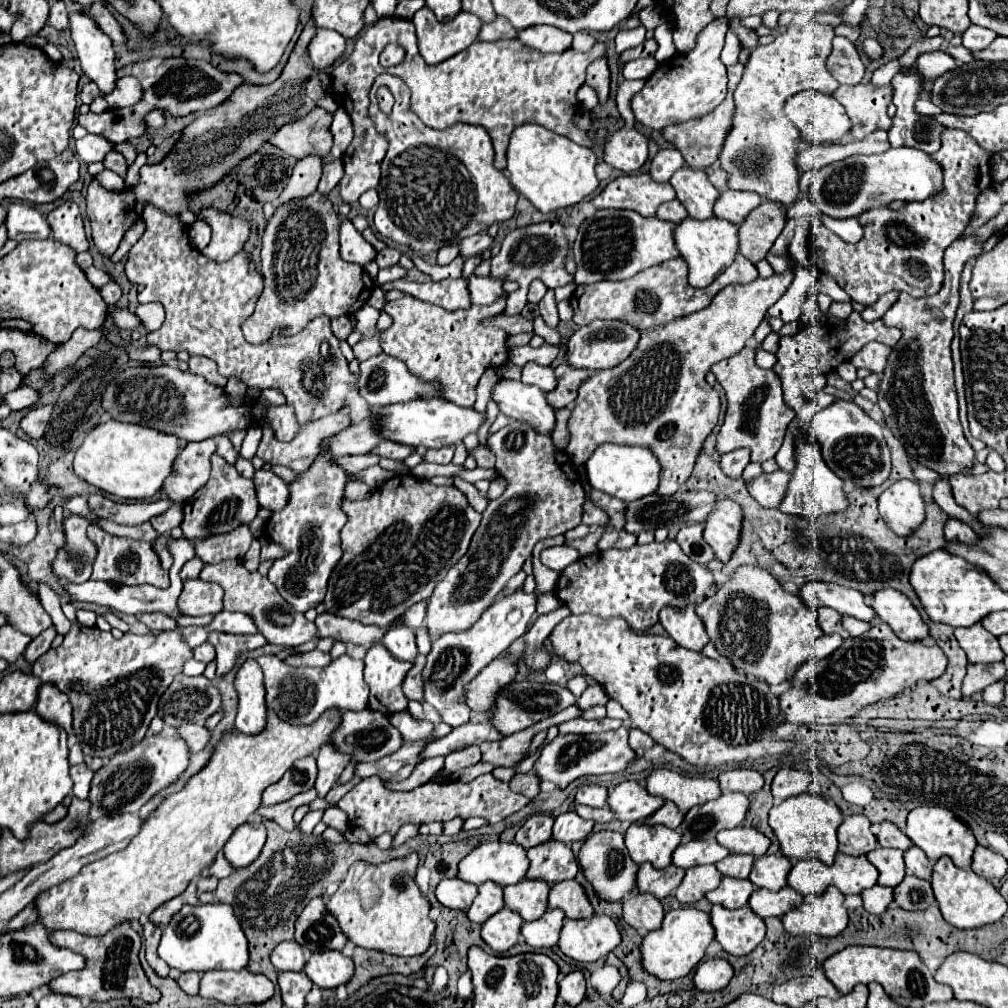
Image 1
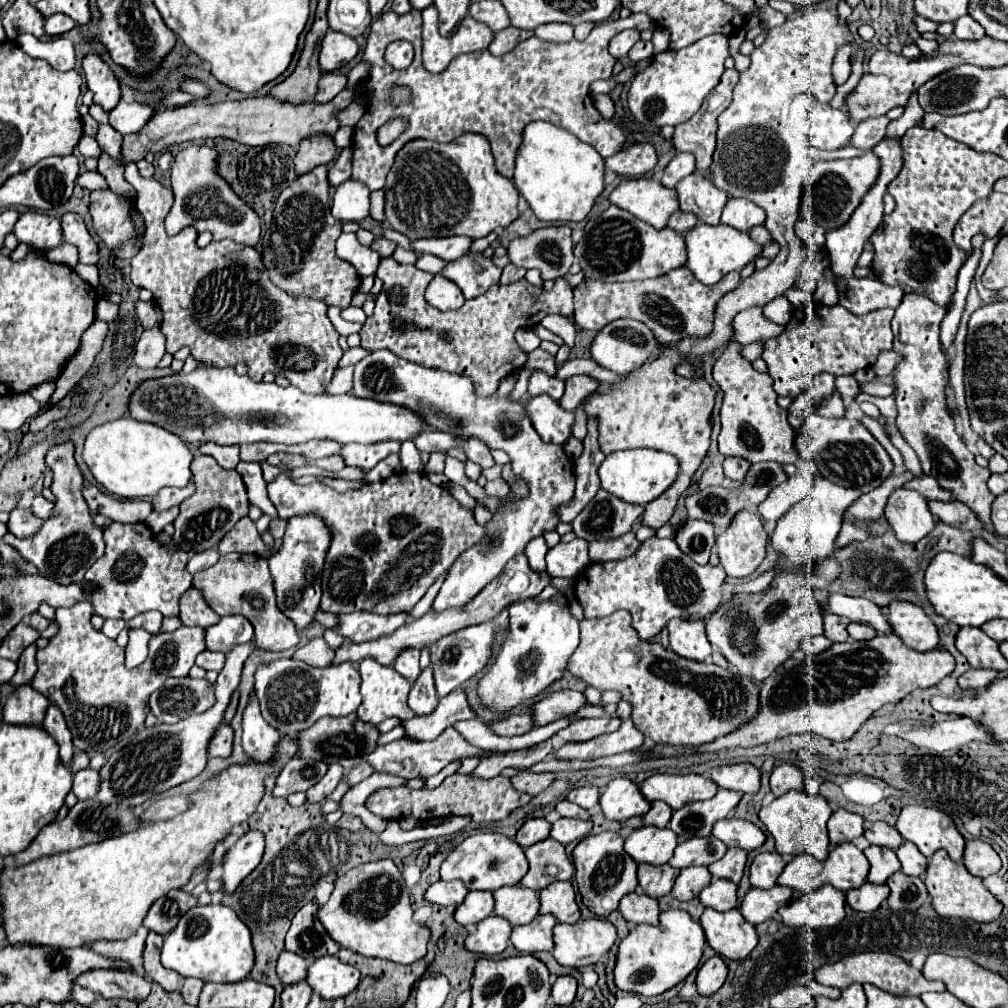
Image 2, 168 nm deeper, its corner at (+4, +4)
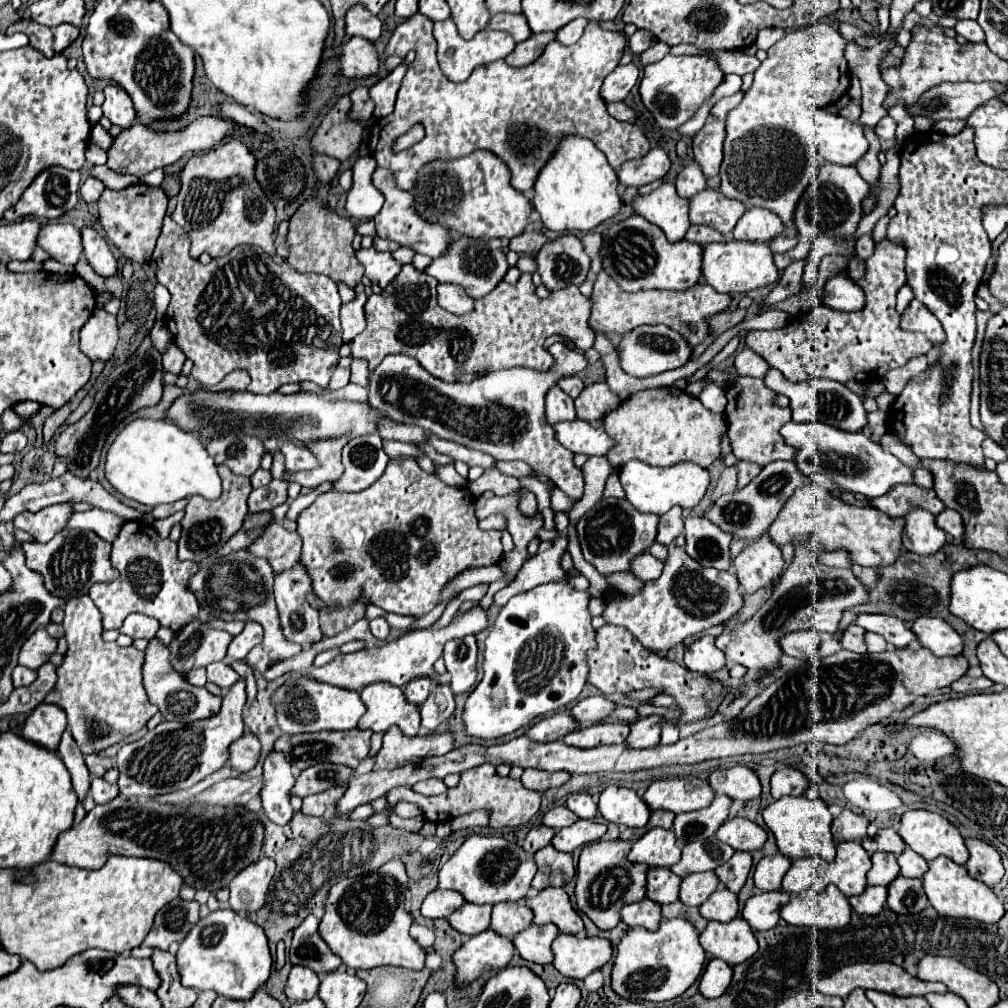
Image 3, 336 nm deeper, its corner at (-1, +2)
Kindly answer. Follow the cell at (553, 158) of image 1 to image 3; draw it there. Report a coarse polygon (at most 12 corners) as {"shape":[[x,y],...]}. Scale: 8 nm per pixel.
{"shape":[[561,136],[535,180],[549,230],[619,212],[617,174],[591,140]]}

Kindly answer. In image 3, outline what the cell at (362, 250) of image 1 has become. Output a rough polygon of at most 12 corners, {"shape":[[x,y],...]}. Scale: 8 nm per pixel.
{"shape":[[359,248],[371,284],[385,288],[401,270],[391,252]]}

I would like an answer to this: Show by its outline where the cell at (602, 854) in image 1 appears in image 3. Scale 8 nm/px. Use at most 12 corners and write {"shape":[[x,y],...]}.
{"shape":[[595,842],[577,864],[577,906],[601,930],[645,898],[631,842]]}

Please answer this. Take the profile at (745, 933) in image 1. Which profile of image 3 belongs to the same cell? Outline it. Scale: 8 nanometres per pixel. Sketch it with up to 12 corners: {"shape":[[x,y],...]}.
{"shape":[[743,918],[709,922],[699,942],[731,966],[759,948]]}

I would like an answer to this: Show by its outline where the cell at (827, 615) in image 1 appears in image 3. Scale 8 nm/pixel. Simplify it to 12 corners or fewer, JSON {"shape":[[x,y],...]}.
{"shape":[[851,624],[841,634],[845,650],[863,654],[863,628]]}

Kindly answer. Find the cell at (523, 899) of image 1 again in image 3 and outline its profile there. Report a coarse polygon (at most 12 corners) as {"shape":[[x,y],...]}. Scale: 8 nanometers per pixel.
{"shape":[[521,902],[493,906],[491,930],[513,940],[531,926],[533,912]]}

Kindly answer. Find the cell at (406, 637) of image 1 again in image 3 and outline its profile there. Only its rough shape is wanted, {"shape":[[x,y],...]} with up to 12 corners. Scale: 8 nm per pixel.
{"shape":[[427,676],[411,680],[403,688],[407,700],[423,704],[431,692]]}

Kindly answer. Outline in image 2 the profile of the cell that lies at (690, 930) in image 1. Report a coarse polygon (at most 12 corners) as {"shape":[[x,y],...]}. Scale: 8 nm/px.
{"shape":[[666,910],[620,942],[616,988],[658,996],[700,964],[704,930]]}

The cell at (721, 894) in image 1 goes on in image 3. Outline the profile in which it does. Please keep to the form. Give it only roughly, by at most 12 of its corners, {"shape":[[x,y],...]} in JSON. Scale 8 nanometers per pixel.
{"shape":[[717,888],[699,912],[707,920],[737,916],[737,894]]}

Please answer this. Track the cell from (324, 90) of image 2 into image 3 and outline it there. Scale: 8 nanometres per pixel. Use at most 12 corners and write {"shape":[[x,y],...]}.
{"shape":[[341,96],[311,138],[311,150],[347,160],[363,126],[347,118]]}

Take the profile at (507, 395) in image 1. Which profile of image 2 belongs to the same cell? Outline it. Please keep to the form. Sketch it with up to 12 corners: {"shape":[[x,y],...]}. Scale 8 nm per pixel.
{"shape":[[528,398],[526,410],[544,442],[572,436],[574,412],[552,398]]}

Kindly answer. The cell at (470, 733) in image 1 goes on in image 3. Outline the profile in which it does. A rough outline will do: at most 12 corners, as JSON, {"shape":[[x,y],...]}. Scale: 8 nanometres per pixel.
{"shape":[[567,712],[535,722],[531,740],[553,742],[573,732],[577,722]]}

